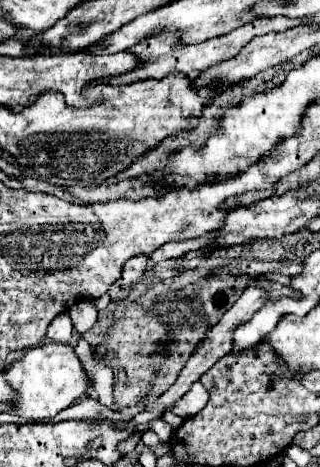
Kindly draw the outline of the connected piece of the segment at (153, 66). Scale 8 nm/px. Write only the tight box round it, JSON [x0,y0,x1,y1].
[99,17,299,85]

